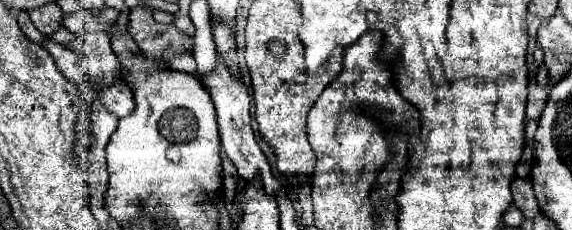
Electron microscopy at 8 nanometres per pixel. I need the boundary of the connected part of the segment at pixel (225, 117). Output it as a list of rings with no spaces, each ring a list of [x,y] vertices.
[[[218,55],[216,69],[212,73],[204,75],[204,87],[208,89],[208,93],[214,101],[214,107],[216,107],[222,147],[224,147],[226,155],[232,159],[232,163],[238,169],[238,175],[244,181],[248,181],[248,183],[254,181],[258,177],[258,167],[266,163],[266,157],[260,151],[260,147],[256,143],[256,137],[254,137],[254,131],[252,131],[252,125],[250,125],[250,115],[248,115],[250,101],[248,101],[248,95],[244,95],[244,85],[228,73],[226,65],[222,63],[222,57]]]

